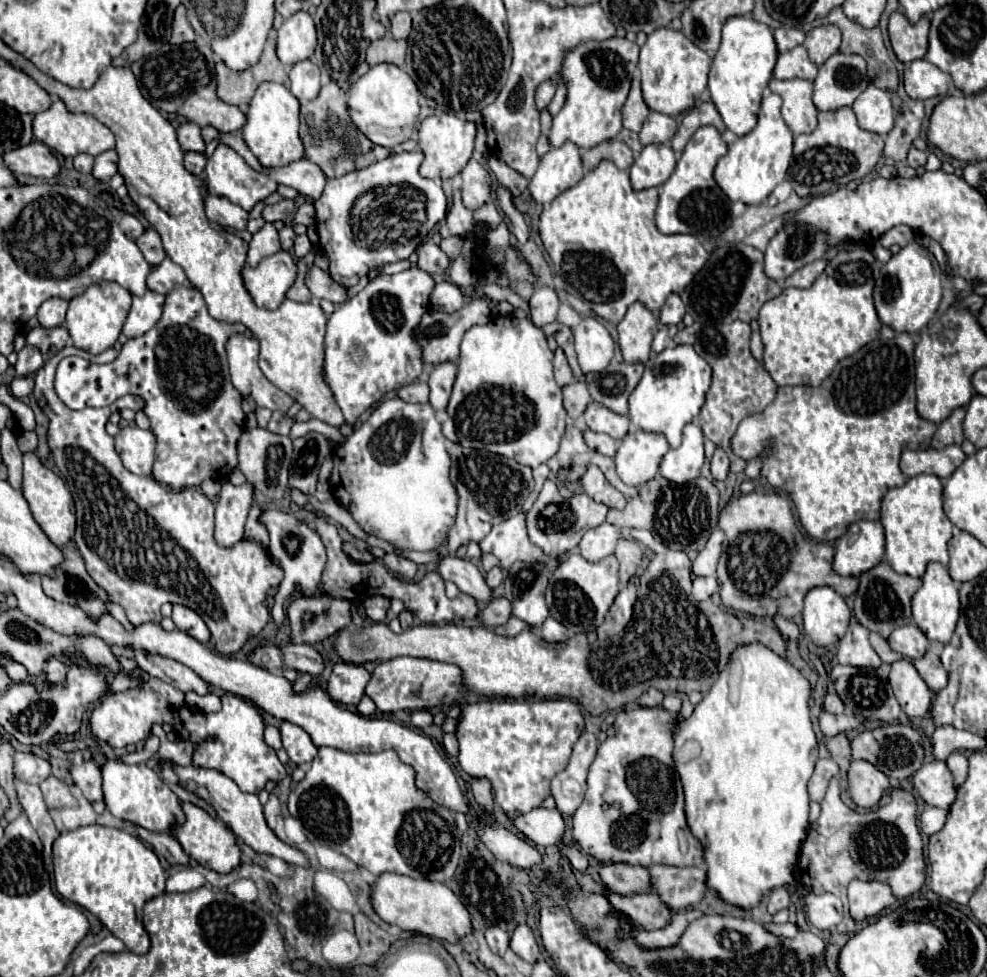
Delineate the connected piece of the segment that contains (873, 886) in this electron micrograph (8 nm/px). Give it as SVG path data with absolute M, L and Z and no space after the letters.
M853 880L849 884L849 906L851 906L851 918L855 922L877 916L893 902L895 896L891 894L891 888L883 882Z

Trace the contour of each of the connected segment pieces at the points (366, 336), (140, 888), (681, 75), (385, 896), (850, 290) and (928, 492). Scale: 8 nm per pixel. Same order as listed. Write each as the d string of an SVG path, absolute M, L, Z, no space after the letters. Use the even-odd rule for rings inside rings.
M409 268L393 276L379 274L369 280L359 294L337 306L327 318L323 378L331 388L347 424L353 424L387 392L409 386L421 376L423 350L415 342L413 330L419 326L421 316L429 310L429 296L433 288L435 280L419 268ZM355 342L367 352L361 366L353 364L349 358L349 350Z
M91 824L91 826L75 828L71 832L61 832L61 836L53 844L53 866L55 888L63 898L95 914L111 930L111 934L123 940L127 950L135 954L147 954L149 934L143 928L141 910L147 900L165 892L165 880L167 880L165 870L151 848L147 848L139 838L131 836L129 832L123 832L119 828Z
M673 28L655 30L647 36L647 42L641 48L639 56L641 90L645 104L649 106L649 110L667 116L677 116L691 110L691 106L695 106L695 100L707 88L709 66L711 58L703 50L699 50L683 32L677 32Z
M381 874L371 886L371 904L381 920L395 924L401 930L419 932L439 940L457 942L473 930L467 908L441 882L415 880L411 876L399 876L399 874Z
M855 248L853 252L841 250L829 258L827 268L811 288L783 288L783 292L769 300L759 312L761 338L765 344L765 370L779 386L819 386L843 358L859 352L867 342L873 342L881 332L881 320L873 306L873 264L871 250Z
M919 474L905 482L905 486L891 488L881 504L881 524L885 528L885 558L897 574L921 578L929 562L947 566L947 542L951 540L953 524L943 512L941 504L943 484L933 474Z

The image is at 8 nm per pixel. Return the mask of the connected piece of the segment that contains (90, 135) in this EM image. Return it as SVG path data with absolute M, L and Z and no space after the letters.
M55 100L49 110L35 116L33 134L35 134L35 138L39 142L43 142L45 146L49 146L51 150L55 150L55 152L59 152L63 156L77 156L81 152L97 156L97 154L107 152L107 150L111 150L115 146L115 136L105 124L101 124L97 118L93 118L89 114L73 114L73 112L69 112L61 100Z

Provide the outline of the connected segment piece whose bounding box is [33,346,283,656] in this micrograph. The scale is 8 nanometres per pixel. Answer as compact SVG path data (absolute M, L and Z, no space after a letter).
M65 346L59 354L55 354L55 356L35 374L35 390L33 390L33 394L35 394L35 396L43 396L43 412L45 412L47 418L49 418L49 446L51 446L51 452L53 452L53 456L55 456L55 464L57 464L57 468L61 470L61 474L63 474L63 478L65 478L65 484L67 484L67 488L69 488L71 494L73 494L75 508L79 510L79 514L77 514L77 532L75 532L73 540L77 542L77 548L79 548L79 552L81 552L81 556L83 556L83 560L85 560L85 564L87 564L87 572L91 574L91 578L93 578L103 590L107 590L109 600L115 602L115 604L119 604L119 606L125 610L125 614L127 614L127 618L129 618L129 622L131 622L133 626L139 626L139 624L145 624L145 622L161 622L161 606L163 606L165 602L183 604L183 606L195 610L195 612L205 620L207 628L209 628L211 634L213 634L215 648L217 648L219 654L225 654L225 656L227 656L227 654L239 652L239 650L243 648L243 644L247 642L247 638L257 636L257 634L265 628L265 624L269 622L269 610L267 610L267 606L265 606L267 590L269 590L271 586L279 586L279 582L283 580L283 570L281 570L279 566L275 566L273 558L269 556L269 552L267 552L259 542L245 540L245 542L237 542L233 548L221 548L221 546L215 542L215 538L213 538L213 510L215 510L215 504L213 504L205 494L201 494L201 490L197 490L197 488L187 488L187 490L181 490L181 492L171 492L171 490L163 488L157 480L153 480L153 476L137 476L137 474L129 472L129 470L121 464L121 458L119 458L119 454L117 454L117 450L115 450L115 444L113 444L113 438L105 432L105 424L107 424L107 420L109 420L109 414L115 411L111 408L113 404L109 404L109 406L105 406L105 408L71 410L71 408L67 408L67 406L55 396L53 378L55 378L55 368L57 368L57 364L59 364L65 356L79 354L79 352L83 352L83 350L79 350L79 348L75 348L75 346Z

